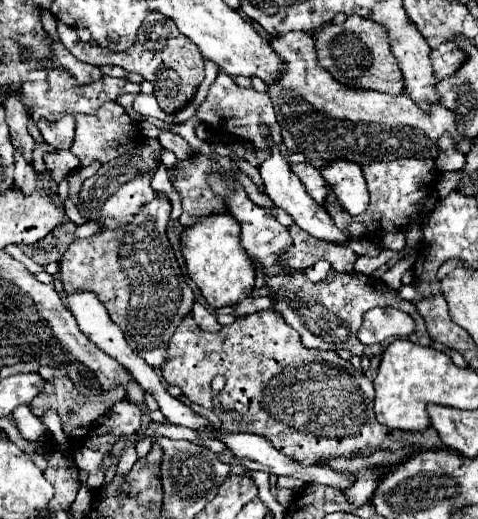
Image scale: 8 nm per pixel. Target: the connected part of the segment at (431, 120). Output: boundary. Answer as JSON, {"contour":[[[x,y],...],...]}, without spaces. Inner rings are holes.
{"contour":[[[288,32],[286,36],[282,38],[274,38],[272,40],[272,48],[278,52],[278,56],[282,56],[286,60],[286,72],[280,76],[280,80],[270,88],[270,98],[272,98],[272,104],[274,104],[274,110],[276,110],[276,118],[278,118],[278,124],[282,126],[280,128],[280,134],[282,134],[282,142],[288,146],[290,152],[302,152],[306,158],[310,158],[312,162],[330,162],[330,160],[340,160],[340,158],[346,158],[346,160],[354,160],[358,164],[368,164],[370,160],[396,160],[396,158],[402,158],[402,156],[438,156],[438,148],[436,148],[436,140],[444,134],[444,132],[450,132],[452,136],[458,136],[456,128],[454,128],[454,114],[450,110],[446,110],[444,106],[434,106],[430,110],[430,114],[424,114],[416,104],[414,100],[410,100],[410,96],[406,94],[400,94],[400,96],[390,96],[390,94],[382,94],[382,92],[370,92],[370,90],[350,90],[342,84],[338,84],[330,72],[326,72],[324,68],[320,68],[316,64],[316,48],[314,48],[314,38],[310,34],[304,34],[304,32]]]}

